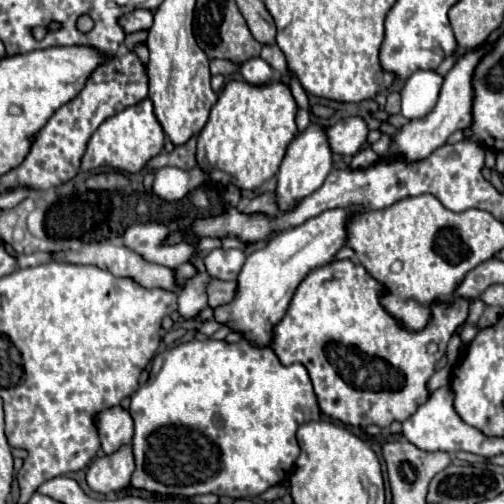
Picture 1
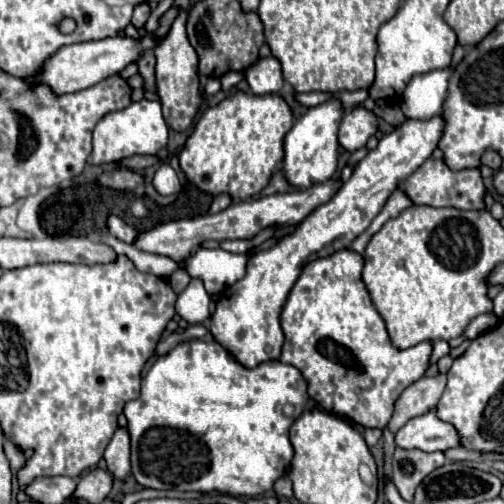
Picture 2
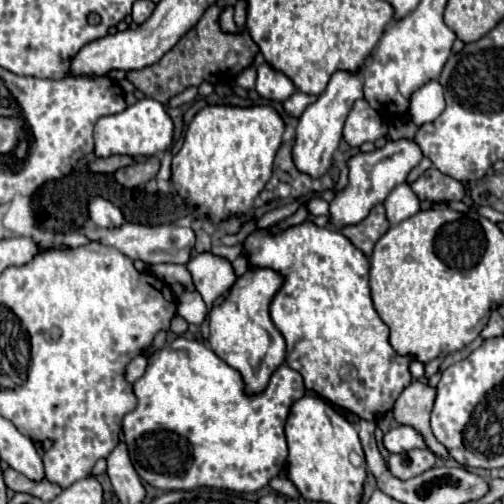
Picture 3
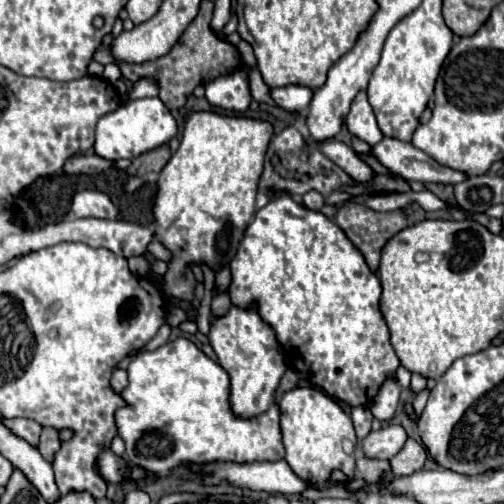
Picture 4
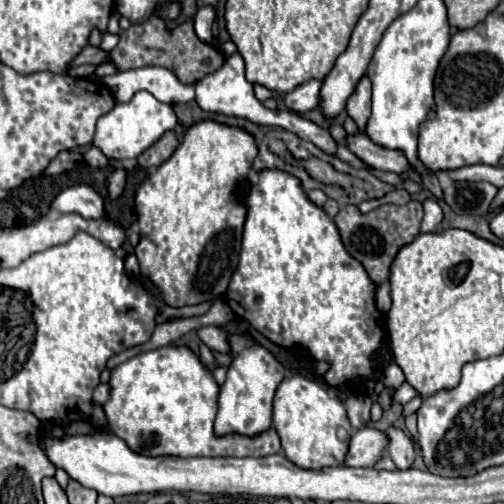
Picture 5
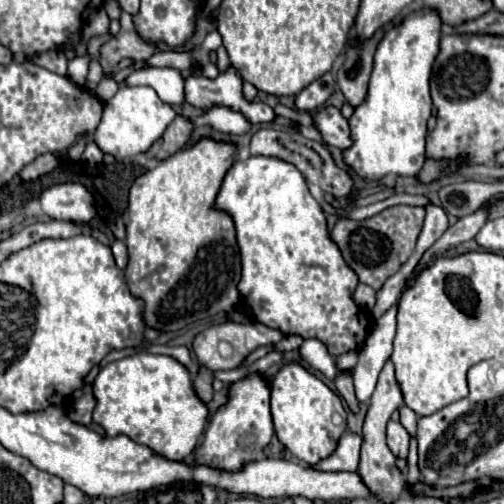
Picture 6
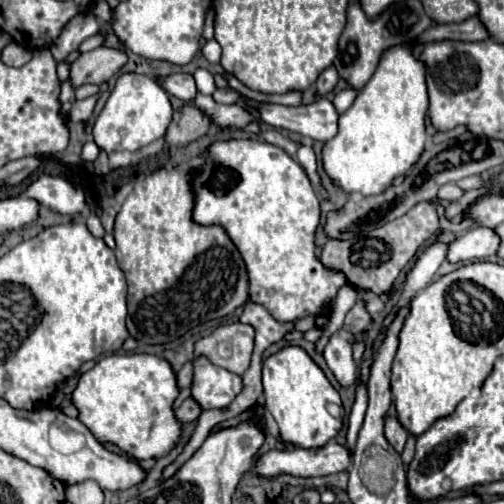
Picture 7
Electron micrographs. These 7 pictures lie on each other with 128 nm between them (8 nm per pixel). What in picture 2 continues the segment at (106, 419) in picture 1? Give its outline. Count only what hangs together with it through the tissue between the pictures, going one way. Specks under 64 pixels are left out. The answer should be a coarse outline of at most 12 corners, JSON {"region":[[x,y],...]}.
{"region":[[116,428],[104,460],[116,478],[130,472],[130,434]]}

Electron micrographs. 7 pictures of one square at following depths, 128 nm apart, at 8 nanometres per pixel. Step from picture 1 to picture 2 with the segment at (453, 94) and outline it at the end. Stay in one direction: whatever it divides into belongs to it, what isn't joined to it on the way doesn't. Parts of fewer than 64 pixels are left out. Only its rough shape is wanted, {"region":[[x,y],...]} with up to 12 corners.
{"region":[[444,116],[406,120],[216,302],[210,332],[276,360],[302,268],[348,248],[430,158]]}

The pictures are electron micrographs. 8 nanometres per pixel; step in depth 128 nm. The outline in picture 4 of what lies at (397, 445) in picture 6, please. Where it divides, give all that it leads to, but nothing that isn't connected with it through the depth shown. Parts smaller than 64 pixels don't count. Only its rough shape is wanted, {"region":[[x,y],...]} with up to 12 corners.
{"region":[[408,438],[390,460],[396,476],[424,470],[424,446]]}

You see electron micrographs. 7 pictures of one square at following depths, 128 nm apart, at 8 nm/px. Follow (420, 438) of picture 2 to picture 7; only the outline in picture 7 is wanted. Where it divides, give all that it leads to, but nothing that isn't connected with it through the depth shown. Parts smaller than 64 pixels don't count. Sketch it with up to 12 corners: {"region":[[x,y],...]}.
{"region":[[350,448],[272,450],[254,462],[262,476],[314,478],[344,472]]}

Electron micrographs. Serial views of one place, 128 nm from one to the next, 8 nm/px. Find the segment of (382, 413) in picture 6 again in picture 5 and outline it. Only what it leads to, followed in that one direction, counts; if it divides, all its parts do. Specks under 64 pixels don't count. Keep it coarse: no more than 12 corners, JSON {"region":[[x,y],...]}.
{"region":[[408,382],[396,390],[394,402],[406,404],[418,392]]}

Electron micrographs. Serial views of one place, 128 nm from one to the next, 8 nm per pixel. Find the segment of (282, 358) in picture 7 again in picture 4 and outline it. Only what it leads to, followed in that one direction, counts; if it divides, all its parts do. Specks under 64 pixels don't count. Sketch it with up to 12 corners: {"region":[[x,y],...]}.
{"region":[[312,386],[280,398],[286,462],[310,488],[352,480],[350,416]]}

